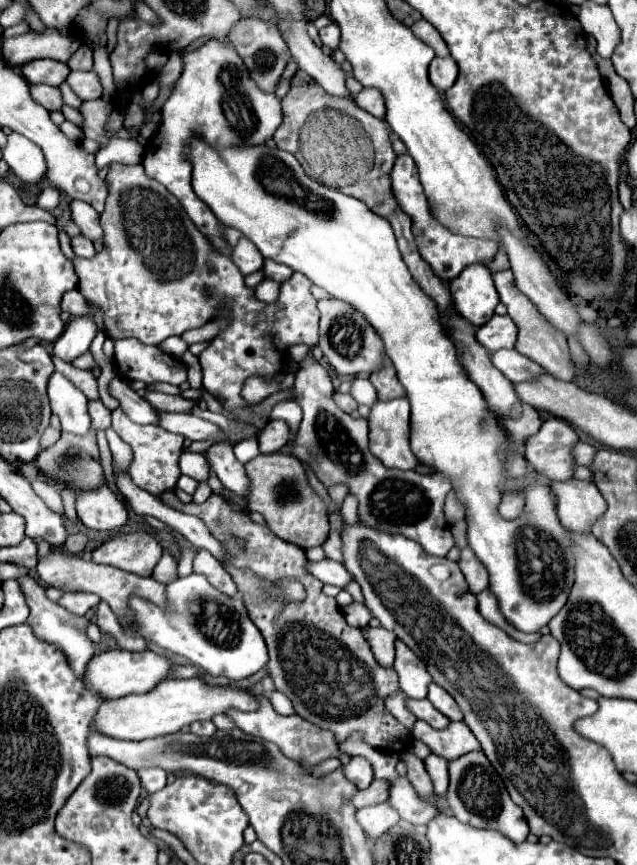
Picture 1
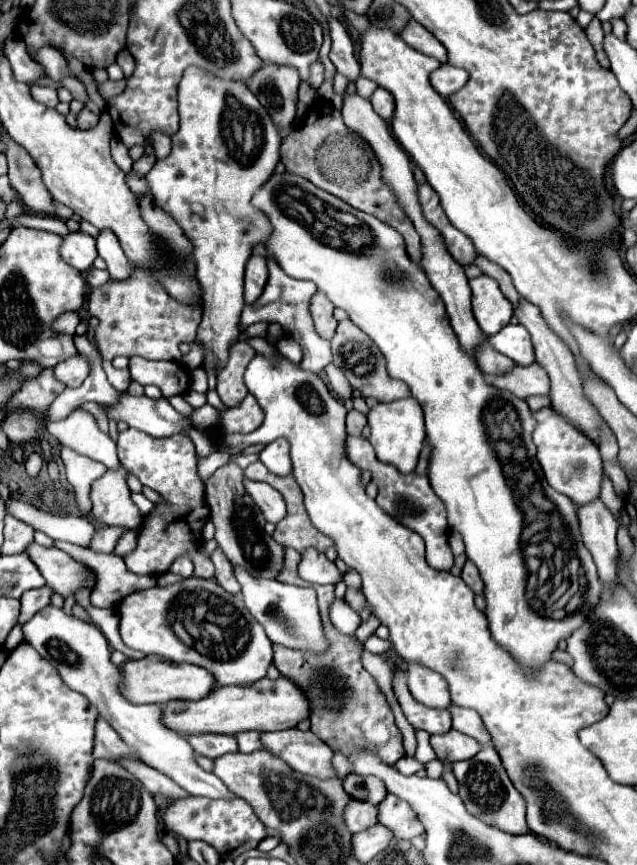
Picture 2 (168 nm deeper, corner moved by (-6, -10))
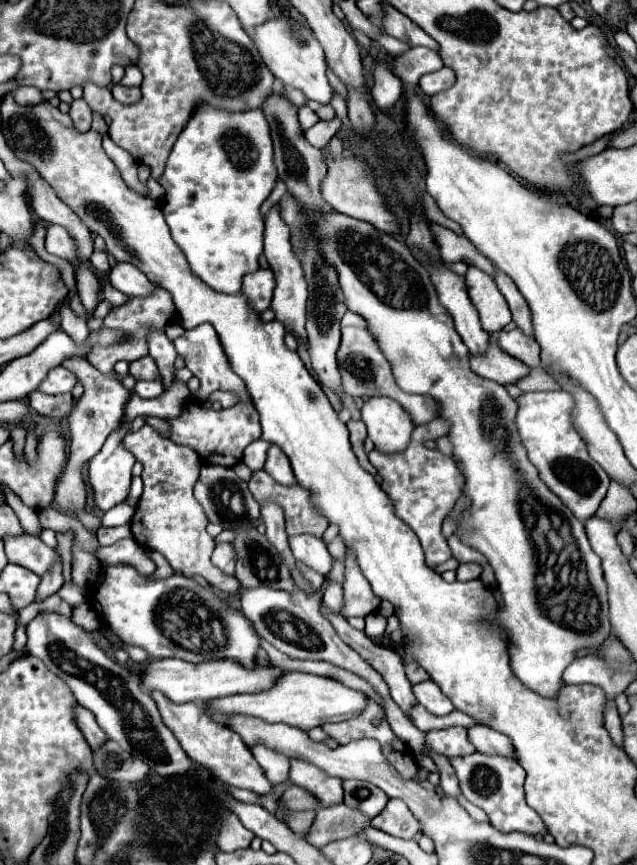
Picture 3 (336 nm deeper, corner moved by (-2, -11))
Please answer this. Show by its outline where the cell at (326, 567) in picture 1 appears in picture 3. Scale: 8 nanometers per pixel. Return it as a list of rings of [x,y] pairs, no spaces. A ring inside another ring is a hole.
[[[293,535],[289,537],[289,547],[297,561],[303,561],[321,575],[327,575],[331,571],[331,555],[323,539],[309,535]]]

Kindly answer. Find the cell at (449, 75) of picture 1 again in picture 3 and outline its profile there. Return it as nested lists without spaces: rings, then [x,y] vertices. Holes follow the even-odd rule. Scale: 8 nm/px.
[[[443,67],[443,69],[439,69],[435,73],[429,73],[429,75],[423,75],[419,79],[421,91],[425,95],[429,95],[429,97],[435,95],[435,93],[439,93],[439,91],[449,89],[449,85],[453,85],[453,83],[455,83],[455,73],[449,67]]]

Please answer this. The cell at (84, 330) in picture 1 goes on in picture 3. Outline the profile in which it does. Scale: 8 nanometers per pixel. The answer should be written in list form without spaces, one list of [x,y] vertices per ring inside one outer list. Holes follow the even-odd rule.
[[[55,367],[49,371],[49,375],[41,381],[39,391],[49,393],[49,395],[61,395],[61,393],[69,393],[77,383],[77,377],[73,373],[69,373],[69,369],[65,367]]]

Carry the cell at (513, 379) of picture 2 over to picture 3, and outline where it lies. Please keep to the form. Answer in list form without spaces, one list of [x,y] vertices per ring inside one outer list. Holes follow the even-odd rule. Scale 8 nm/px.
[[[489,333],[489,349],[481,355],[469,355],[471,369],[495,383],[517,383],[521,377],[529,373],[529,367],[523,361],[517,361],[515,357],[509,357],[499,345],[497,345],[497,333]]]

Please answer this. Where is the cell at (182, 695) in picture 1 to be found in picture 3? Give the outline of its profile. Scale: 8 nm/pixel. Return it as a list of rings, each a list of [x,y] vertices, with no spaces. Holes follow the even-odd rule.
[[[301,671],[283,673],[279,683],[273,689],[263,691],[263,693],[241,693],[241,695],[229,695],[229,697],[209,701],[209,709],[213,713],[253,715],[269,723],[285,723],[285,725],[293,725],[303,731],[321,727],[323,723],[337,723],[337,721],[353,719],[365,709],[365,705],[367,705],[367,695],[363,691],[351,689],[337,679],[319,677],[319,675],[301,673]]]

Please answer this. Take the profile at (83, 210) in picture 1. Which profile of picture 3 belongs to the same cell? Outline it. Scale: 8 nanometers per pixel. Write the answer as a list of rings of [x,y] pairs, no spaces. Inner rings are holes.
[[[117,263],[117,267],[109,273],[109,281],[115,289],[129,297],[147,297],[153,289],[157,289],[137,267],[129,263]]]

